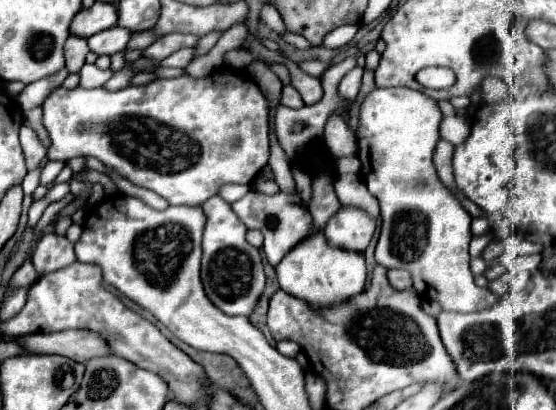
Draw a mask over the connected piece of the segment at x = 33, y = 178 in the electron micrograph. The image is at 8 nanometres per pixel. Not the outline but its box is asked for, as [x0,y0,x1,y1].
[22,159,48,195]

